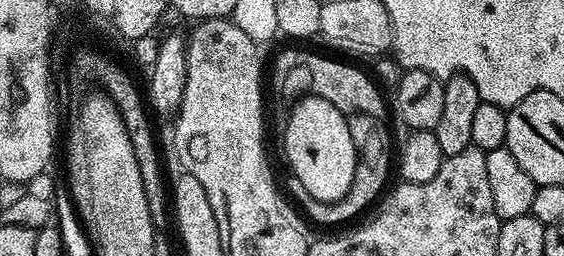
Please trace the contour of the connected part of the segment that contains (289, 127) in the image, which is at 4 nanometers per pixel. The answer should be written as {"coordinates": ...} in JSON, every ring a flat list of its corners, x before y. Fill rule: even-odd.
{"coordinates":[[314,95,302,96,297,103,298,105,290,111,289,117,287,116,284,122,283,141,285,141,285,157,289,160,289,169,297,176,298,183,306,189,304,192,308,196,326,203,342,201,355,179,355,167,357,166,357,152,355,143,351,139,346,114,337,110,327,99]]}

